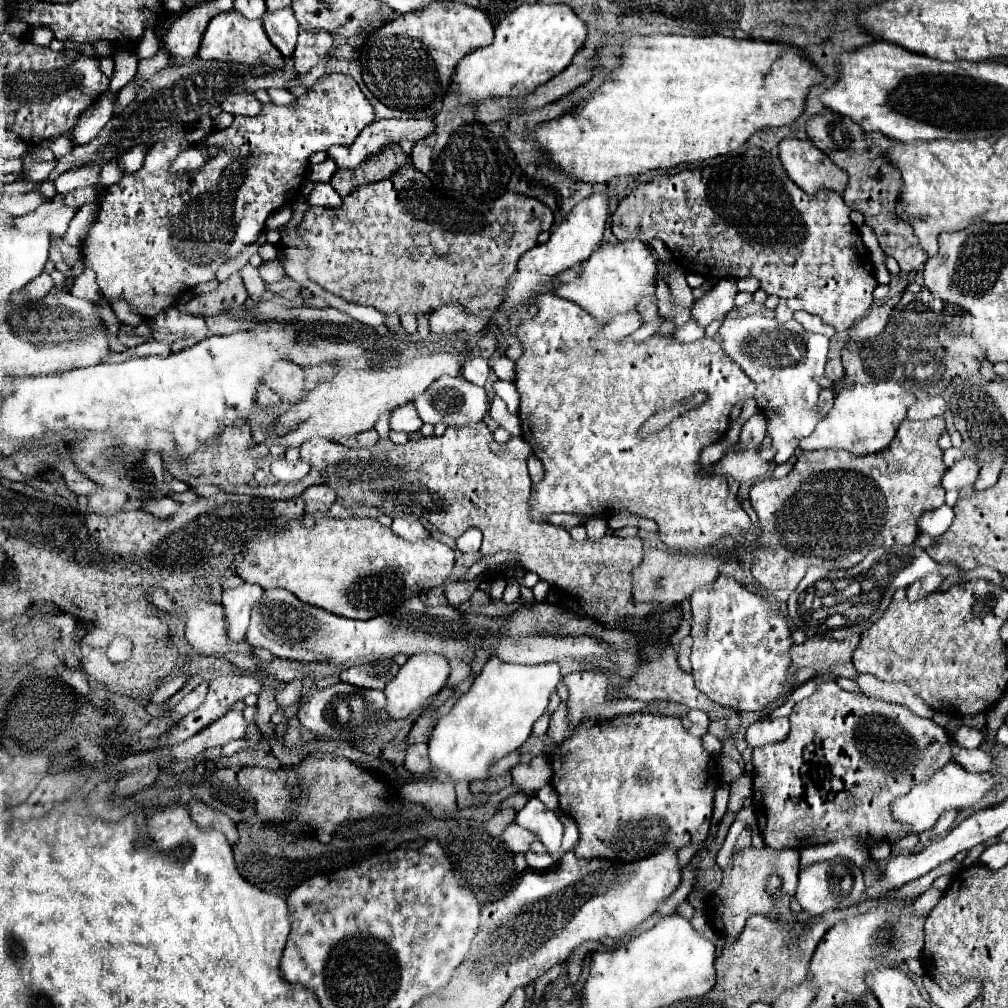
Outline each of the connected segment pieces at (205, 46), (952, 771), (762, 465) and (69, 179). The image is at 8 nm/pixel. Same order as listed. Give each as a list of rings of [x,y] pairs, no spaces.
[[[231,10],[225,14],[215,16],[205,34],[199,48],[201,60],[223,60],[223,62],[239,62],[239,64],[271,64],[271,66],[283,66],[281,52],[271,44],[267,34],[263,32],[263,22],[259,20],[247,20],[243,14]]]
[[[951,762],[947,766],[943,766],[939,772],[935,772],[929,780],[925,782],[917,782],[913,784],[913,788],[897,798],[893,804],[891,804],[891,814],[893,818],[901,824],[899,830],[895,830],[891,836],[887,836],[887,842],[889,844],[895,844],[899,842],[901,838],[905,838],[907,834],[919,834],[919,832],[925,832],[925,830],[931,830],[937,822],[937,818],[949,810],[949,808],[955,808],[955,810],[961,810],[961,808],[969,808],[973,804],[977,804],[991,788],[993,788],[995,780],[991,774],[987,772],[967,772],[963,770],[959,764]]]
[[[727,452],[721,462],[715,464],[715,474],[721,476],[733,476],[737,482],[751,482],[757,476],[763,476],[767,472],[767,460],[761,458],[759,452]]]
[[[95,164],[95,168],[77,168],[61,174],[55,180],[55,188],[59,194],[65,194],[79,186],[95,186],[99,182],[99,174],[101,174],[101,164]]]

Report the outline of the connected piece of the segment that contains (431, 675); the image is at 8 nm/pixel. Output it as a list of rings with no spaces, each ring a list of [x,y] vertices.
[[[411,656],[407,660],[407,664],[403,664],[399,668],[399,674],[387,684],[387,688],[383,690],[387,696],[387,716],[391,720],[403,720],[407,718],[411,712],[421,710],[429,704],[431,698],[435,698],[439,694],[439,690],[445,686],[449,676],[449,662],[443,656]]]

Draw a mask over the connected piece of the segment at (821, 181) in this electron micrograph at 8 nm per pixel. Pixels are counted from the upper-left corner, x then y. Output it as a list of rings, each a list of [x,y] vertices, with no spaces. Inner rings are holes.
[[[781,140],[779,158],[789,178],[807,194],[817,194],[821,188],[843,194],[847,186],[847,174],[809,140]]]

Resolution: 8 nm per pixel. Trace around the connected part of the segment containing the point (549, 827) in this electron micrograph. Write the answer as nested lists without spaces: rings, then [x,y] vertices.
[[[537,796],[529,798],[529,802],[525,804],[523,810],[517,812],[515,822],[527,830],[531,830],[539,842],[543,842],[543,846],[547,848],[547,852],[553,856],[553,860],[559,864],[565,850],[561,848],[561,836],[563,836],[563,824],[559,822],[559,818],[547,810]]]

